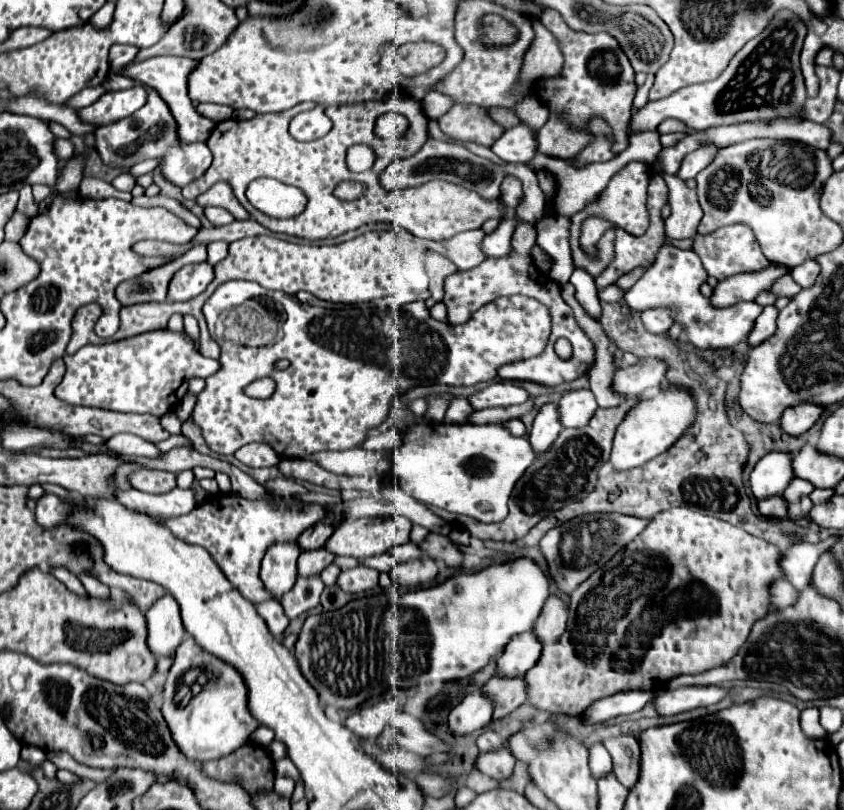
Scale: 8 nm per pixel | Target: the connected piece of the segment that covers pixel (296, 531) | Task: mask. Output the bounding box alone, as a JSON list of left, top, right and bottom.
[164,491,326,605]

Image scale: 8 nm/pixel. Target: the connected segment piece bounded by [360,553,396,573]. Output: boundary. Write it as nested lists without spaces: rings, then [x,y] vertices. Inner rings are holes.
[[[382,553],[382,555],[376,555],[376,557],[370,557],[370,559],[364,559],[364,561],[360,561],[362,565],[366,565],[366,567],[372,567],[372,569],[376,569],[376,571],[380,571],[380,573],[390,573],[394,567],[396,567],[396,563],[394,563],[394,559],[390,559],[390,555],[386,555],[386,553]]]

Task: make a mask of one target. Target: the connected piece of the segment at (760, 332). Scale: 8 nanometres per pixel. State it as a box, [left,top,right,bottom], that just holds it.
[748,305,778,347]

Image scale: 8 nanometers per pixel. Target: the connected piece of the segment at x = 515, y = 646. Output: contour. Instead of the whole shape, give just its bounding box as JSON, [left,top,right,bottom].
[498,631,542,677]

